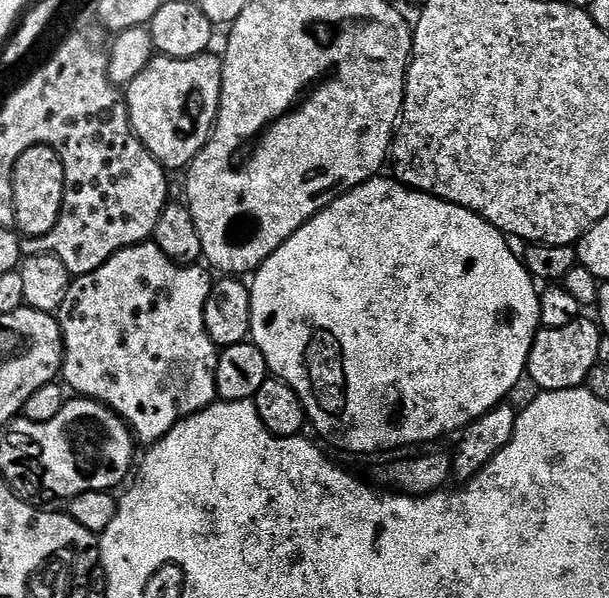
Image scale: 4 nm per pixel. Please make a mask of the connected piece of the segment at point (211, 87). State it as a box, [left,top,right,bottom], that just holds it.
[125,53,222,168]

